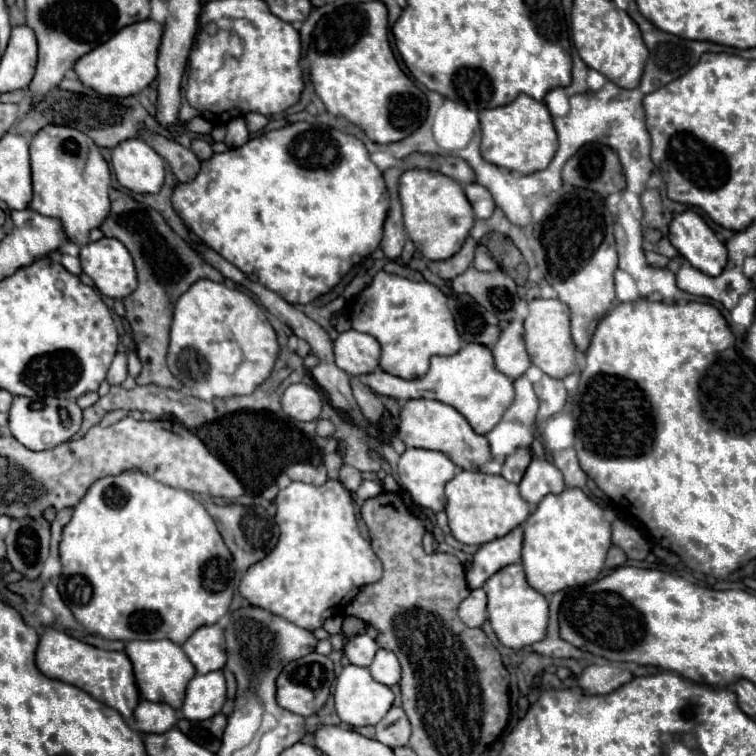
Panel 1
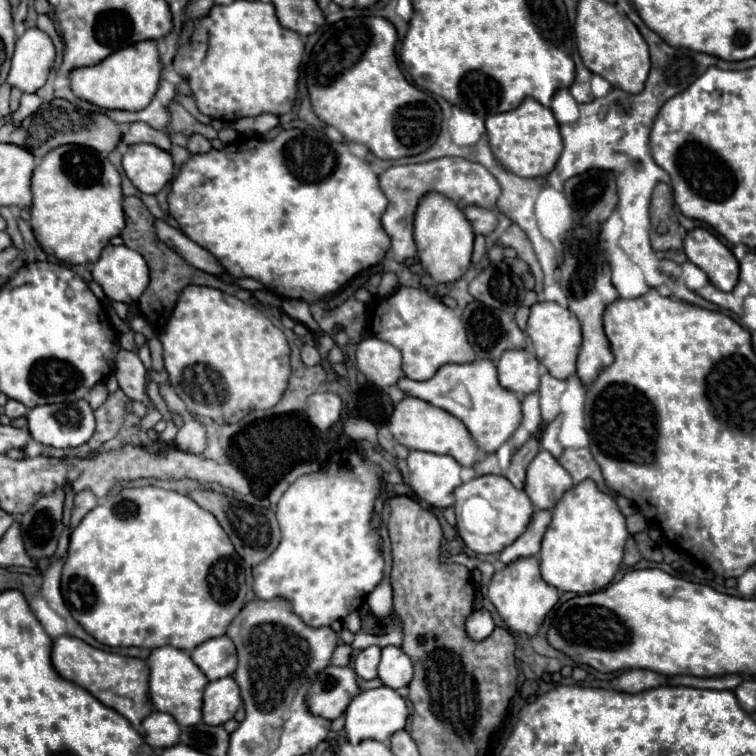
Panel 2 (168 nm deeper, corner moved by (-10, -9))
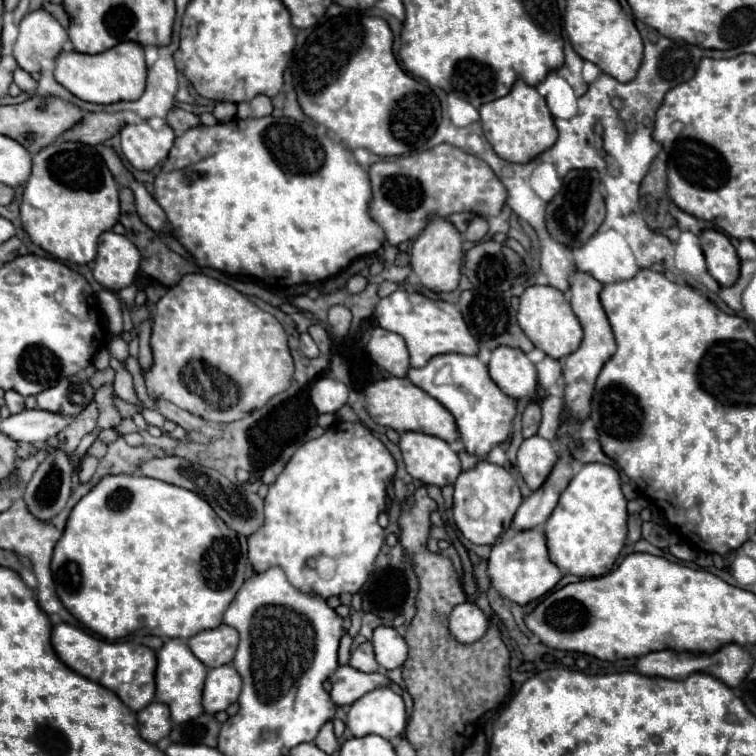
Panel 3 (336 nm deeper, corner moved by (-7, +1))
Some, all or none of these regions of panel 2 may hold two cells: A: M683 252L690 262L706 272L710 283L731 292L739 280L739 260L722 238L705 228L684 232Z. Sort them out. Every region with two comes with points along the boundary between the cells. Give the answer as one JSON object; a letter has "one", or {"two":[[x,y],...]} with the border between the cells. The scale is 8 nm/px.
{"A":"one"}

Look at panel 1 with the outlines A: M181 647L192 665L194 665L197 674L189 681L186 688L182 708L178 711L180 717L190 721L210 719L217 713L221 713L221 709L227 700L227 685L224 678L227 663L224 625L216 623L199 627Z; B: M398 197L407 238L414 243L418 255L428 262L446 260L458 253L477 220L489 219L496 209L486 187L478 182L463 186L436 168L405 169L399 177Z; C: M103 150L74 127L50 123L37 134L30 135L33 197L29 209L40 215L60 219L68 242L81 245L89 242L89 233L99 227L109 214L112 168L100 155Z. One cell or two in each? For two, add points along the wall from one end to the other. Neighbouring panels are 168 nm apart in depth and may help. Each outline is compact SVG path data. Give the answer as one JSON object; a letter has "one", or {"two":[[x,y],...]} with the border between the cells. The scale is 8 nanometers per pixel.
{"A":{"two":[[224,671],[219,669],[197,674]]},"B":{"two":[[463,186],[463,193],[477,219]]},"C":"one"}

